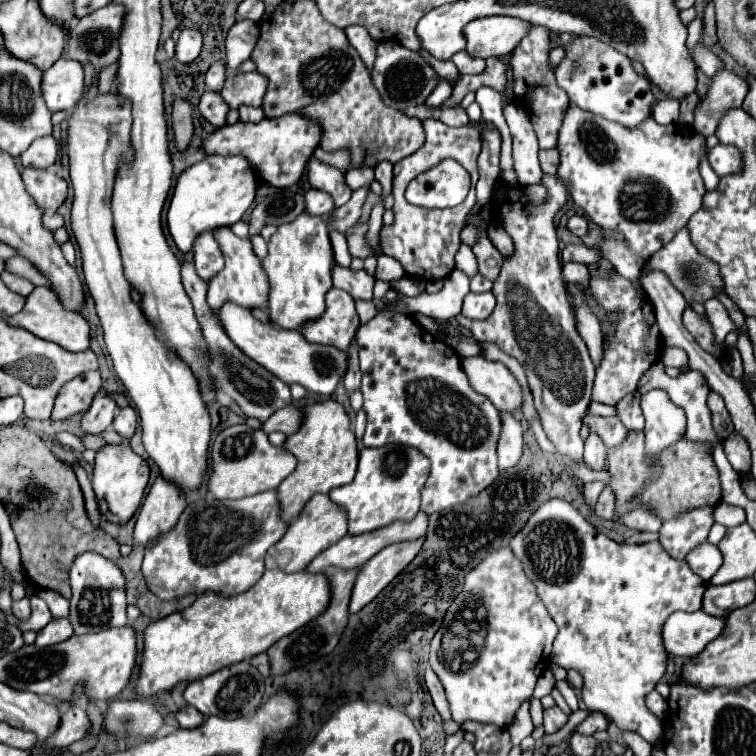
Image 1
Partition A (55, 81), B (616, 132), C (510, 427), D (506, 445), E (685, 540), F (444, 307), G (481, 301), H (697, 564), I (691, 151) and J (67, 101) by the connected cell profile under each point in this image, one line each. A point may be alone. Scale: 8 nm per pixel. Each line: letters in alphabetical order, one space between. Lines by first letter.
A J
B I
C D
E
F
G
H

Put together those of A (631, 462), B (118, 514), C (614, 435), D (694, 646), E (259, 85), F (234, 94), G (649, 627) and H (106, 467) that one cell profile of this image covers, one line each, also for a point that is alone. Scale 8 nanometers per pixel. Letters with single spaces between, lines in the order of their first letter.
A
B H
C
D
E F
G

